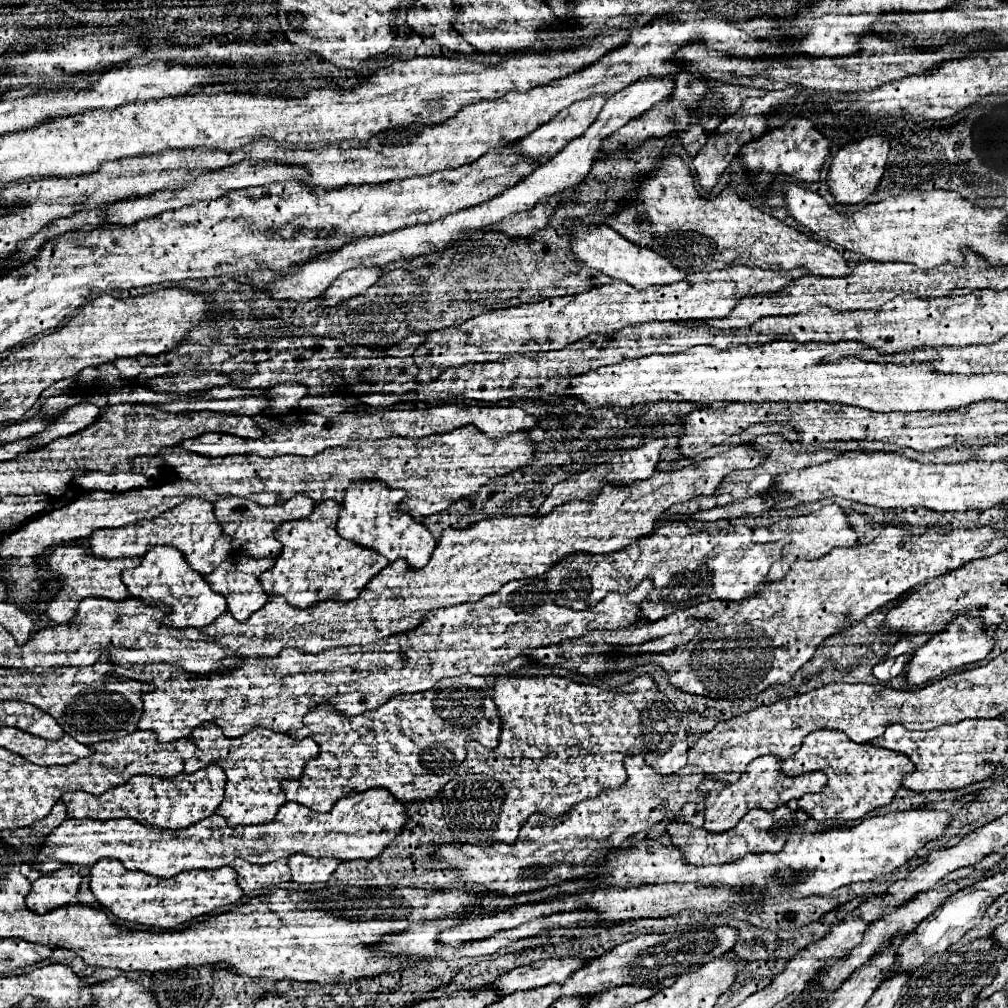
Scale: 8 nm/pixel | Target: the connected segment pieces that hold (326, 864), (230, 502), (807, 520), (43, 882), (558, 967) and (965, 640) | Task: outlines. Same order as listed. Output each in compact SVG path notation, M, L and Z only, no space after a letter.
M291 855L287 859L293 881L311 885L311 883L325 883L331 873L337 869L339 861L335 857L323 857L323 859L311 859L307 855Z
M297 495L297 497L293 497L293 499L289 499L289 501L281 503L281 505L263 507L263 505L257 505L257 503L249 501L249 499L225 497L225 499L215 501L213 507L215 507L215 517L217 517L223 533L233 539L235 553L249 555L253 559L261 559L261 557L279 557L281 545L273 537L275 529L279 527L279 523L287 523L287 521L303 519L303 517L311 515L311 511L315 509L315 501L309 499L309 497Z
M827 505L815 513L809 513L805 517L793 517L793 519L783 519L779 523L773 523L771 527L757 527L753 531L753 539L755 541L779 541L779 539L787 539L789 543L783 547L783 557L779 563L773 565L771 569L771 579L777 581L783 575L787 575L791 563L795 563L797 559L819 559L821 555L829 553L833 547L853 547L859 537L855 533L855 529L849 523L849 517L841 511L839 505Z
M63 865L59 871L41 875L33 881L27 893L27 907L39 915L67 905L79 891L81 873L73 865Z
M545 959L535 961L531 965L517 967L505 975L501 975L493 987L503 995L509 995L519 989L535 989L551 983L563 983L571 977L579 967L585 967L593 959Z
M955 617L953 621L947 623L947 627L933 635L923 647L919 647L915 651L915 655L911 657L911 661L907 663L905 667L905 679L907 679L907 685L909 687L919 687L919 685L925 685L927 681L933 681L941 675L947 675L955 669L959 669L961 665L969 665L969 663L977 663L977 661L983 661L989 651L993 649L993 639L989 635L985 635L983 631L983 623L979 619L979 623L973 619L973 617Z

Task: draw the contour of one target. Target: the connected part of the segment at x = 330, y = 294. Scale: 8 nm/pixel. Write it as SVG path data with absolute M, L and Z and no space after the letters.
M353 267L351 271L345 271L325 291L325 303L335 305L341 299L365 293L371 285L379 281L383 273L385 273L383 267Z

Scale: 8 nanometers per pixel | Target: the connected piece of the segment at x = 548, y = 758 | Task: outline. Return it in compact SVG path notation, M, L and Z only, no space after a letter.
M649 673L635 677L623 687L623 691L605 691L601 687L575 683L557 675L497 675L493 701L503 723L499 747L489 755L467 753L467 759L459 765L455 779L445 783L441 793L445 823L453 831L457 843L515 843L521 825L531 813L539 811L551 817L563 815L575 803L595 797L601 789L617 789L621 783L625 783L625 755L657 753L655 767L661 775L677 773L687 763L689 739L685 727L681 725L681 713L667 699L667 695L657 689Z

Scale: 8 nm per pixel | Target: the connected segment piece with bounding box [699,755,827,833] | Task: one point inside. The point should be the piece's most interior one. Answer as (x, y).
(762, 784)

